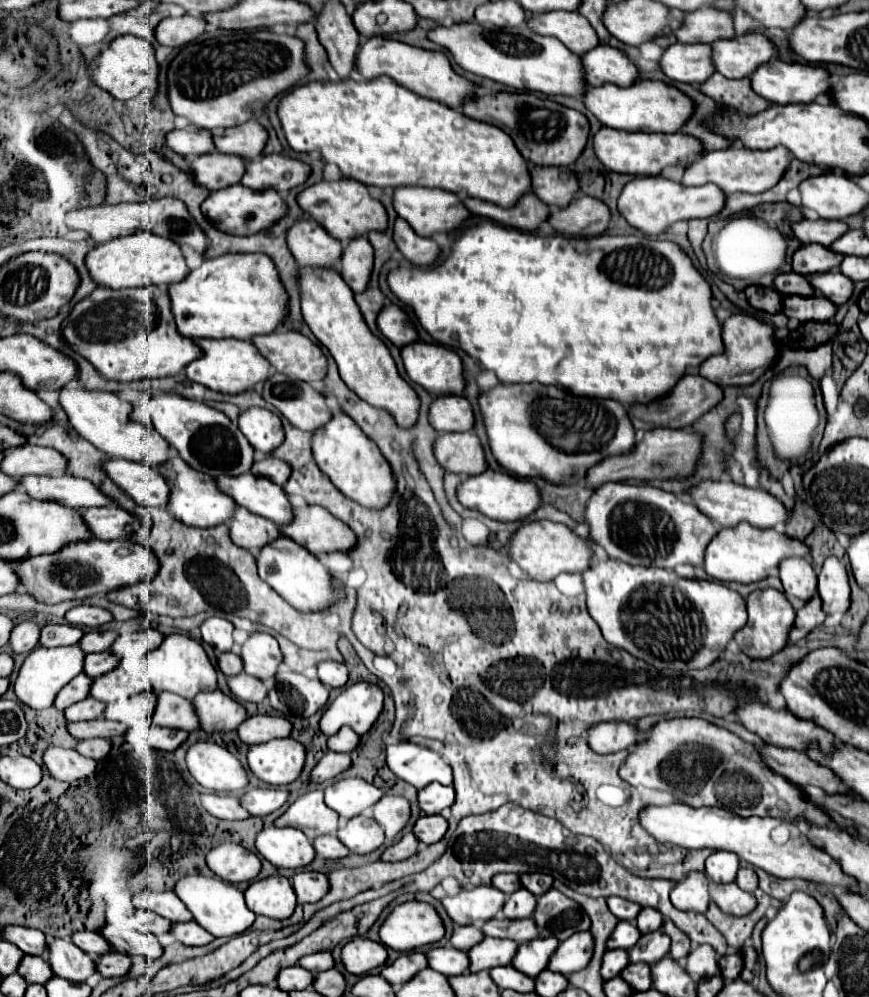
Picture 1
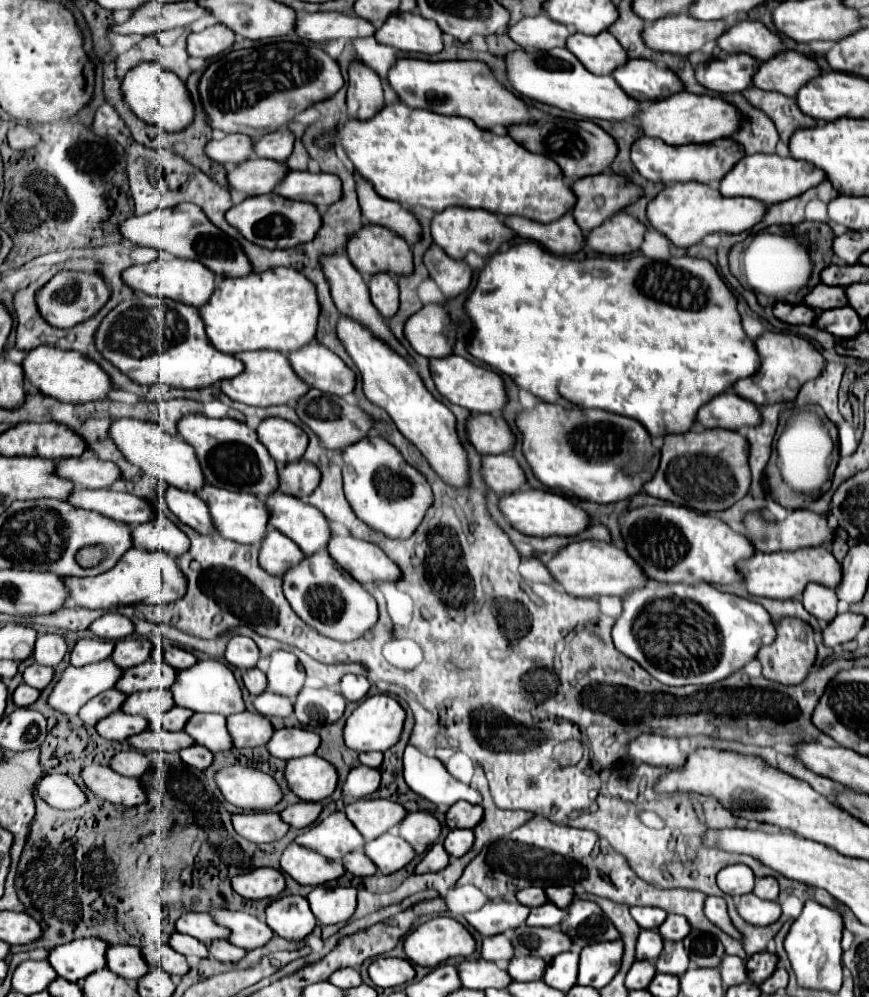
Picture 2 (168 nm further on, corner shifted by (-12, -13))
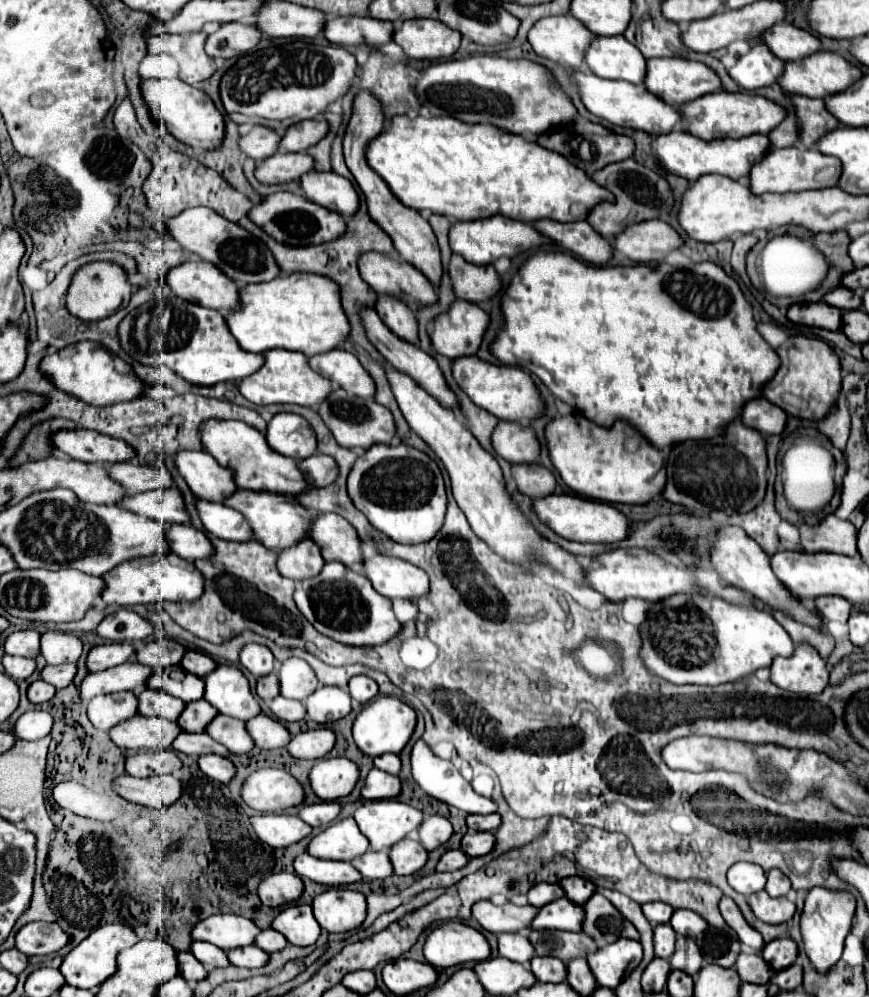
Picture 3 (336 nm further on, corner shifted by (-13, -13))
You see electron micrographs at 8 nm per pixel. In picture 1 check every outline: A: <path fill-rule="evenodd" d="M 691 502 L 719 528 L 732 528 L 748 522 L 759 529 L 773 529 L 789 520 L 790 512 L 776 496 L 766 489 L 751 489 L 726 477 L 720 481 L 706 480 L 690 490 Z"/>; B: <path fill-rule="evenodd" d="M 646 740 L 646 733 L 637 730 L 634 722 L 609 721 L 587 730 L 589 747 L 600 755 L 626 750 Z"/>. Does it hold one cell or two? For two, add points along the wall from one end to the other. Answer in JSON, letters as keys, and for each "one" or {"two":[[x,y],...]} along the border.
{"A":"one","B":"one"}

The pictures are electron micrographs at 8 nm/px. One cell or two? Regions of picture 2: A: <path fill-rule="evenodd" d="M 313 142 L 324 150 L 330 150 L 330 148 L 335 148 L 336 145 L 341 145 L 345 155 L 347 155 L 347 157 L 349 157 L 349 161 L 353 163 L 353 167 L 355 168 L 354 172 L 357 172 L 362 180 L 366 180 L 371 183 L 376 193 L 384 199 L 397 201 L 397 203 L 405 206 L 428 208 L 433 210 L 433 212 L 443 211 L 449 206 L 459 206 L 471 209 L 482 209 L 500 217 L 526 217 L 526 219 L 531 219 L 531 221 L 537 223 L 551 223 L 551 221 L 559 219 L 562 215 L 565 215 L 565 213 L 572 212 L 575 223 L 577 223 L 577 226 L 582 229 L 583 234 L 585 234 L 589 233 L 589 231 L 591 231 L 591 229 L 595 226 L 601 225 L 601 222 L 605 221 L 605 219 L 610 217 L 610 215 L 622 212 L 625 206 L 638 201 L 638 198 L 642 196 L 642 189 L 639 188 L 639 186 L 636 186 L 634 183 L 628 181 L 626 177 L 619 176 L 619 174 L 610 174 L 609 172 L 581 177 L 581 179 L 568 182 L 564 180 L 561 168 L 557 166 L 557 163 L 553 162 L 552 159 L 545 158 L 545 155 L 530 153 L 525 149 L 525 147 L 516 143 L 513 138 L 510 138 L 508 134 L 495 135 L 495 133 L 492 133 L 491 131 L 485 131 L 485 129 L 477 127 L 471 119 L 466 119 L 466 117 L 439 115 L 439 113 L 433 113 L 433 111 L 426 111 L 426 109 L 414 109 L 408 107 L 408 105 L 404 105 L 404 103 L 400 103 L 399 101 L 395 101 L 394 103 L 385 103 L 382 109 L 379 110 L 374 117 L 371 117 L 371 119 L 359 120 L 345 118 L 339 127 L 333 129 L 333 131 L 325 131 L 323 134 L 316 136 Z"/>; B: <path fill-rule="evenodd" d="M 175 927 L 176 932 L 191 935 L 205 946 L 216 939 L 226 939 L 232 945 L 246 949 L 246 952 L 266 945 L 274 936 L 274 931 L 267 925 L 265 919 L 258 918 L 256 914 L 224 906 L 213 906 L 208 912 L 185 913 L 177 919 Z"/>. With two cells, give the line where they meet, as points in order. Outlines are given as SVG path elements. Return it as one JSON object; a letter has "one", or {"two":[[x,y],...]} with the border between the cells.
{"A":{"two":[[568,182],[568,189],[575,199],[572,211]]},"B":{"two":[[208,912],[209,916],[218,925],[228,931],[227,938]]}}

